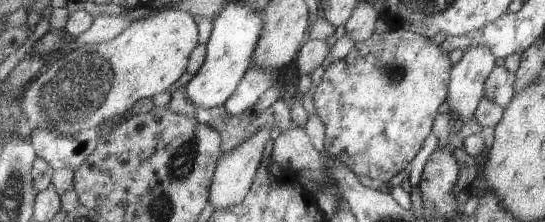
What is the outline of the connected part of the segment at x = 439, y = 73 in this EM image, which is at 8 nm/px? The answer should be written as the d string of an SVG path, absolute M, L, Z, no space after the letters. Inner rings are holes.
M389 28L388 31L382 34L377 32L377 34L371 36L369 40L365 40L365 42L356 43L353 52L351 52L347 58L337 60L333 62L329 68L325 68L325 74L322 76L322 80L313 95L316 115L325 122L325 146L327 146L329 154L341 160L358 176L368 176L376 185L379 184L380 186L387 187L387 182L389 182L393 176L397 176L397 174L403 172L403 170L408 171L415 157L423 150L427 138L433 135L433 122L435 122L435 118L437 118L435 114L439 112L441 104L447 100L448 86L451 82L453 67L451 60L449 60L449 54L439 45L433 44L433 42L429 40L429 37L405 29Z

